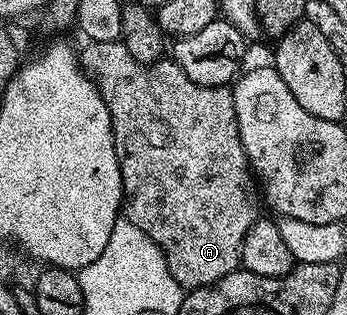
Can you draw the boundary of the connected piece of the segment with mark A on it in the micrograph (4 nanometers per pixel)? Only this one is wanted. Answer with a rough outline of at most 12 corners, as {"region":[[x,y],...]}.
{"region":[[90,42],[126,219],[180,288],[261,216],[234,91]]}

